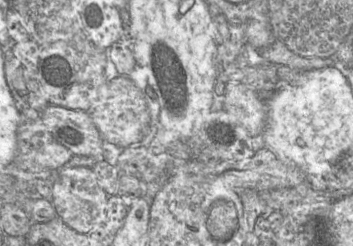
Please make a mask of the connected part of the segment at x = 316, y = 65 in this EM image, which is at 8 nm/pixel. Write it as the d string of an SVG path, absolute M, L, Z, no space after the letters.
M276 39L270 46L259 50L261 56L271 63L281 64L295 70L322 69L332 65L331 58L302 57Z

